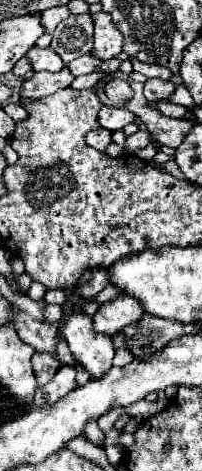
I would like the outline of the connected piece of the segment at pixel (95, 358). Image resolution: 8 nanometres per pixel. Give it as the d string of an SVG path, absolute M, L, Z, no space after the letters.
M64 303L62 309L64 313L60 329L72 355L94 379L100 379L112 367L114 359L112 339L108 335L94 331L92 317L86 315L74 303Z

